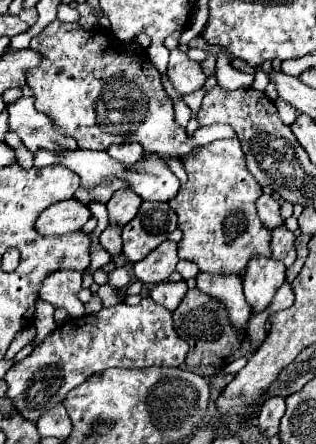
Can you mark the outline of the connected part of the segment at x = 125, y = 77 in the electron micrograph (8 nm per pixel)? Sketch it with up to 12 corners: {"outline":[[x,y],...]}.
{"outline":[[53,21],[29,47],[35,109],[79,149],[183,157],[235,135],[175,123],[145,55]]}

